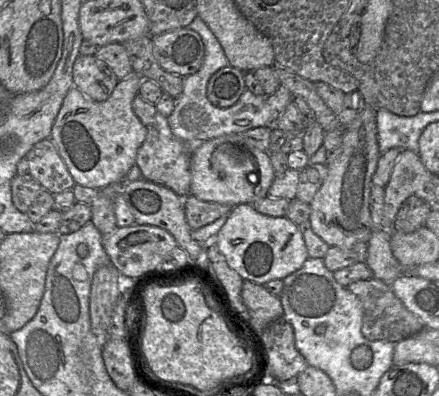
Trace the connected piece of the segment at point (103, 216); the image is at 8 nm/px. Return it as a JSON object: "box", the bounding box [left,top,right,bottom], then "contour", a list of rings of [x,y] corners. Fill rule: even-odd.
{"box":[90,182,123,235],"contour":[[[123,182],[111,184],[97,189],[98,195],[90,205],[91,221],[102,235],[113,232],[116,228],[116,217],[114,213],[114,199],[117,194],[123,194]]]}

